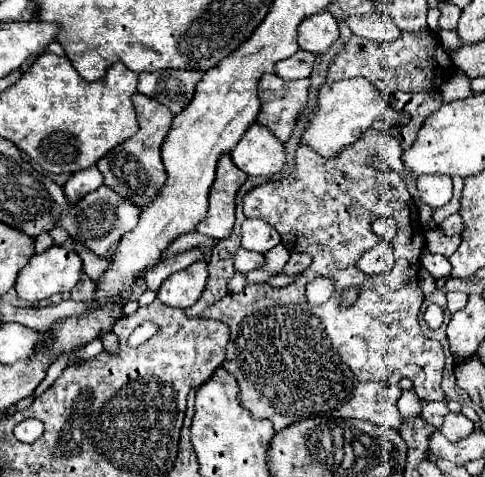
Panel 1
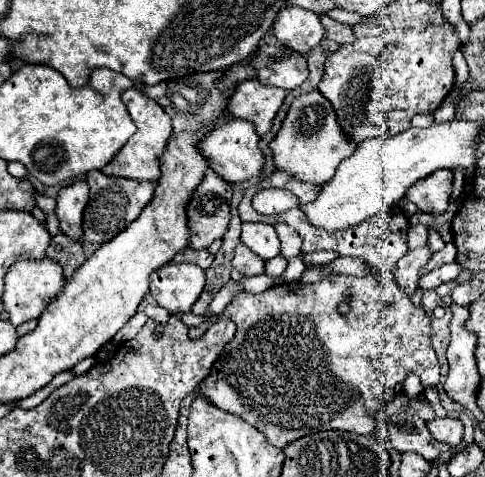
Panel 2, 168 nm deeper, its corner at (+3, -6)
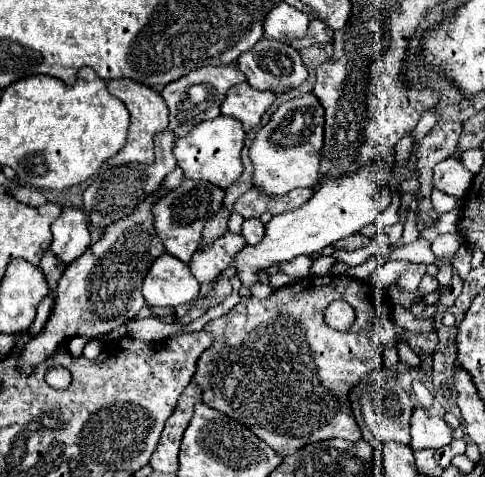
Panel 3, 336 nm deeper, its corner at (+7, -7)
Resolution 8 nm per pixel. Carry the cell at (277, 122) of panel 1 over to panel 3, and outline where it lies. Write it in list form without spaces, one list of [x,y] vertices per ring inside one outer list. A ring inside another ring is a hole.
[[[240,83],[226,93],[222,115],[242,121],[244,129],[254,129],[274,99],[272,91],[256,91],[248,83]]]

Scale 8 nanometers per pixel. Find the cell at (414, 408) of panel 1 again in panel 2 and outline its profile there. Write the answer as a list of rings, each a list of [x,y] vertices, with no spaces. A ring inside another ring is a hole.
[[[410,374],[410,376],[404,380],[404,394],[406,394],[408,398],[420,398],[420,396],[422,396],[422,390],[424,390],[424,388],[422,388],[418,376]]]

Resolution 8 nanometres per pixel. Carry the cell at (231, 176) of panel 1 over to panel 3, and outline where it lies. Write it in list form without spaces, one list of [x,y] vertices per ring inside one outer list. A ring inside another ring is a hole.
[[[182,179],[178,189],[160,197],[152,205],[152,215],[154,215],[154,229],[164,249],[170,255],[178,257],[180,261],[190,263],[194,251],[200,247],[204,223],[222,209],[222,201],[224,201],[224,191],[220,187],[208,181],[192,181],[192,179]]]

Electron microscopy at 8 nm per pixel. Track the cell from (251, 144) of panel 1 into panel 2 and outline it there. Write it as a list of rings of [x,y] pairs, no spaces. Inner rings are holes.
[[[232,118],[228,122],[222,122],[220,126],[216,124],[216,130],[204,136],[204,140],[200,142],[200,152],[210,160],[210,168],[220,178],[226,178],[228,182],[238,184],[262,174],[262,166],[266,158],[258,144],[260,144],[260,136],[256,134],[256,128],[252,126],[252,122],[244,122],[242,118]]]

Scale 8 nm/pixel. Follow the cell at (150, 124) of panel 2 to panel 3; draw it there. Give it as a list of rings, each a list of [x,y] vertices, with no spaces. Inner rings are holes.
[[[112,79],[108,81],[108,91],[122,99],[126,109],[130,111],[130,129],[128,129],[128,141],[126,145],[112,157],[108,159],[110,167],[124,165],[124,163],[152,163],[154,161],[154,135],[158,131],[164,131],[168,127],[168,107],[158,91],[154,91],[148,85],[136,83],[132,79]]]

